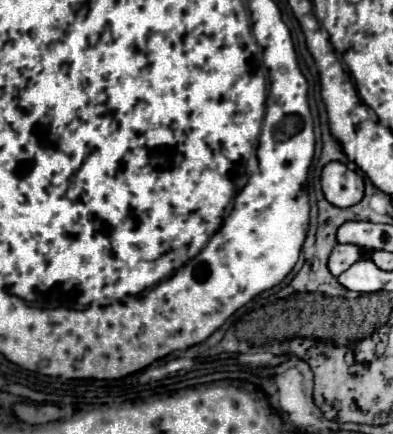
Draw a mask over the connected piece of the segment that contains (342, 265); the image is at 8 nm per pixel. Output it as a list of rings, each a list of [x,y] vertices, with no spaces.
[[[336,245],[330,261],[328,261],[328,269],[332,275],[340,275],[344,273],[352,263],[358,261],[358,247],[356,245]]]

